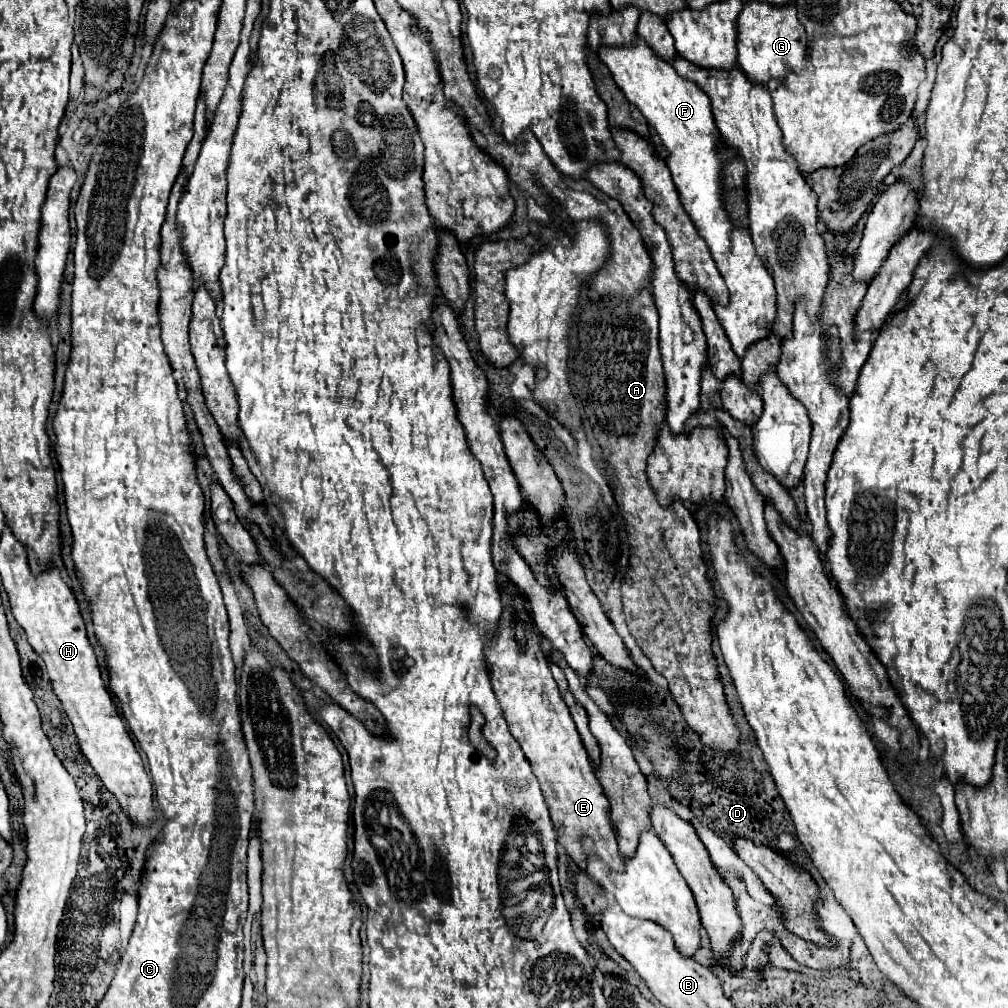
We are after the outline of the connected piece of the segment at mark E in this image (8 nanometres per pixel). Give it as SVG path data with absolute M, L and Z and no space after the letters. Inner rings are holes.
M501 584L501 598L505 604L503 610L503 630L489 644L487 664L491 670L491 684L503 708L503 714L509 722L511 734L519 740L527 760L535 776L541 782L541 790L545 802L551 812L553 824L563 824L563 832L559 834L559 844L563 844L565 852L575 860L581 872L585 872L587 852L581 848L581 838L587 834L595 840L595 848L591 856L601 858L609 864L609 868L623 872L623 858L619 854L615 832L609 820L609 804L603 796L603 788L593 772L593 766L587 760L587 750L583 748L581 736L575 728L571 712L563 702L557 682L551 676L549 662L539 648L539 636L535 630L527 634L527 650L521 654L519 644L513 632L513 608L509 604L509 596Z

